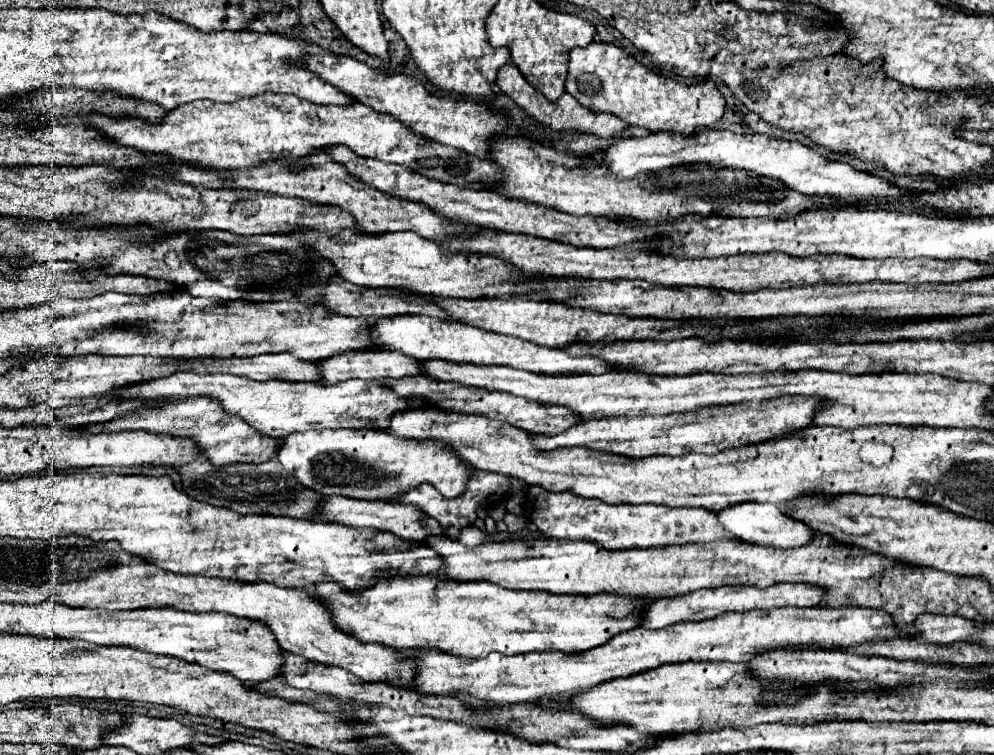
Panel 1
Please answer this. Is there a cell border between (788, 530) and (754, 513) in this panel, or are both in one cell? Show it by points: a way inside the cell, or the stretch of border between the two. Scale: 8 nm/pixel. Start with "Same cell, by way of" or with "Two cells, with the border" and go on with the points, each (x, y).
Same cell, by way of (772, 522)

